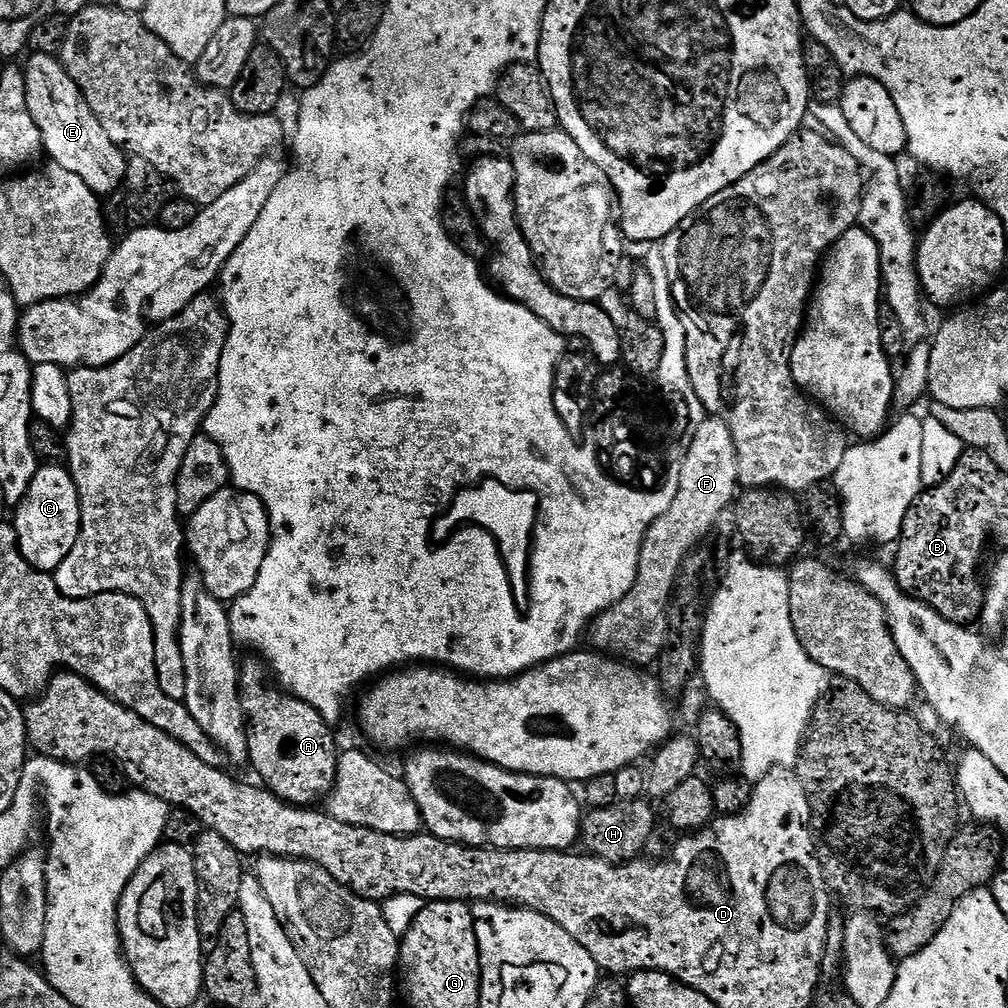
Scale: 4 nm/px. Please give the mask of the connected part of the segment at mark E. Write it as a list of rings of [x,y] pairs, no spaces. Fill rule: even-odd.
[[[29,55],[28,68],[23,69],[28,106],[36,117],[36,124],[44,139],[42,148],[52,155],[51,159],[60,164],[70,174],[78,174],[86,186],[101,198],[107,198],[115,192],[124,180],[126,156],[120,147],[112,141],[110,134],[102,130],[98,118],[90,110],[80,88],[70,78],[55,56]]]

